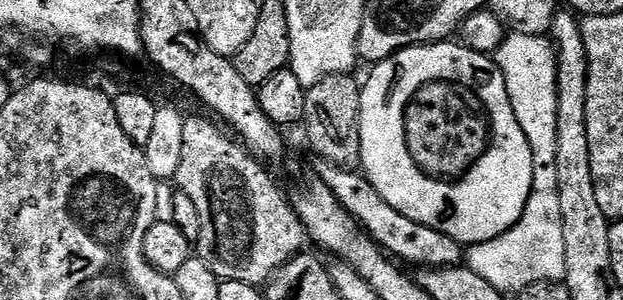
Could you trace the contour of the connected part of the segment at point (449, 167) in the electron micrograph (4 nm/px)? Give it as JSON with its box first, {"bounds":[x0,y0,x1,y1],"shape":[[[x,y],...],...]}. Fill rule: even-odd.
{"bounds":[361,39,531,246],"shape":[[[446,39],[432,45],[413,45],[409,49],[400,49],[385,61],[378,61],[372,66],[369,78],[361,85],[361,164],[369,182],[395,207],[395,211],[407,215],[407,219],[415,219],[415,223],[423,223],[423,227],[435,227],[435,231],[443,231],[443,235],[451,235],[461,246],[478,245],[484,241],[503,235],[523,215],[523,207],[527,207],[527,195],[531,195],[531,147],[527,144],[527,135],[523,135],[523,127],[519,127],[519,119],[511,107],[511,99],[507,95],[507,83],[503,79],[503,71],[499,71],[496,60],[492,56],[471,51],[466,45],[454,43]]]}

